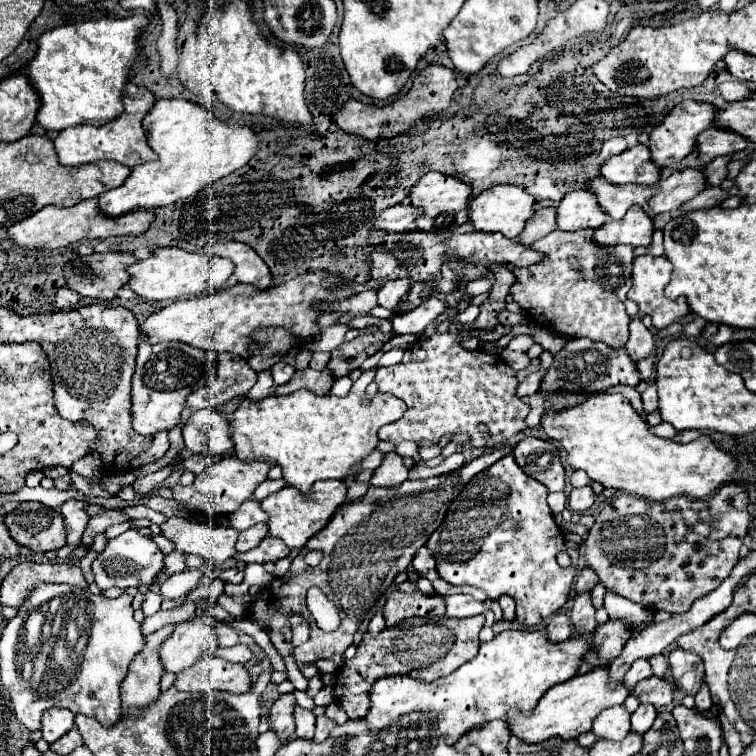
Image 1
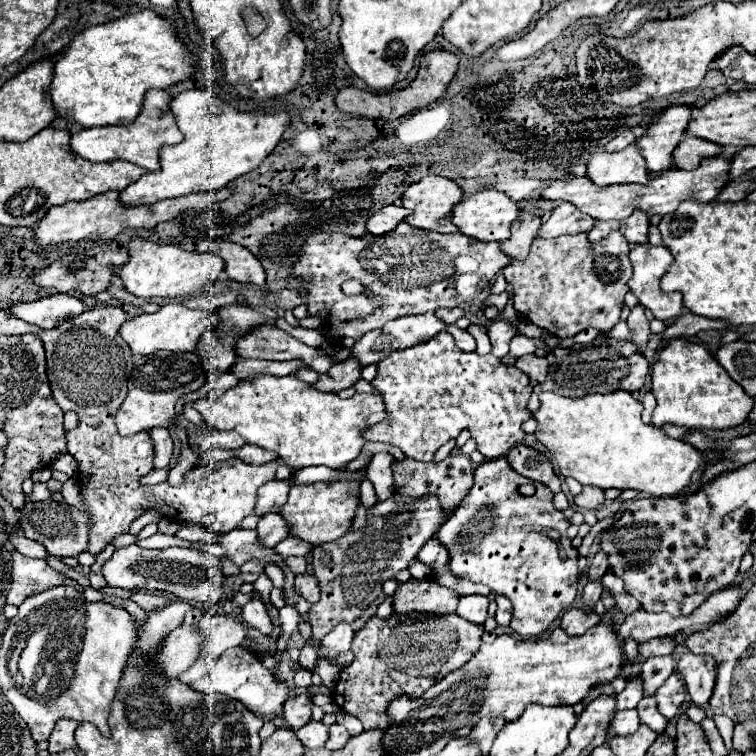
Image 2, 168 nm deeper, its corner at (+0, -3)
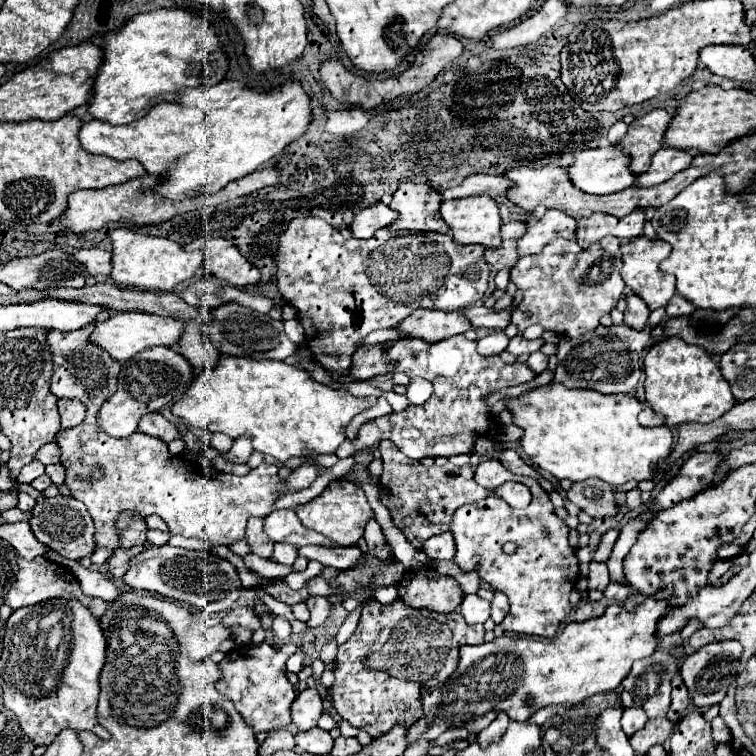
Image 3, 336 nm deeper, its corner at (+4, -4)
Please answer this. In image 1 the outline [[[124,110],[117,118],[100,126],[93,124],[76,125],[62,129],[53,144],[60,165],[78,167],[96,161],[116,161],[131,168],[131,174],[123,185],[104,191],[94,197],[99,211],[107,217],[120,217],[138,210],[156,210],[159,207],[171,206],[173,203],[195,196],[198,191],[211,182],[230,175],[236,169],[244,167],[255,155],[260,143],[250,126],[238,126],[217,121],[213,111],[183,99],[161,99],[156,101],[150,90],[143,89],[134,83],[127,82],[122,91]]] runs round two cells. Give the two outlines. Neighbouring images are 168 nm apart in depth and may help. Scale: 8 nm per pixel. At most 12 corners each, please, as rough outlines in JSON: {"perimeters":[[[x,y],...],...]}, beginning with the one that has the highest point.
{"perimeters":[[[127,82],[124,110],[100,126],[76,125],[53,141],[65,167],[154,160],[142,122],[155,102]],[[188,100],[142,122],[156,158],[94,197],[120,217],[195,196],[260,137]]]}

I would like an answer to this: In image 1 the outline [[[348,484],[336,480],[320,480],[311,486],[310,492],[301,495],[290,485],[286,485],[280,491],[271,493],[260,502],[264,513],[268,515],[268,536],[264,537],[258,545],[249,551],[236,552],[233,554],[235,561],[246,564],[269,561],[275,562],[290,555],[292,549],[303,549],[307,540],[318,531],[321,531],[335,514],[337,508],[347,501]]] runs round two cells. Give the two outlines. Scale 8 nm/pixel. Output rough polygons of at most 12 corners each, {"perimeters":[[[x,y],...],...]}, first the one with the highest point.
{"perimeters":[[[348,484],[290,485],[260,502],[268,536],[303,549],[347,501]],[[266,536],[249,551],[233,554],[246,564],[275,562],[290,555],[281,540]]]}

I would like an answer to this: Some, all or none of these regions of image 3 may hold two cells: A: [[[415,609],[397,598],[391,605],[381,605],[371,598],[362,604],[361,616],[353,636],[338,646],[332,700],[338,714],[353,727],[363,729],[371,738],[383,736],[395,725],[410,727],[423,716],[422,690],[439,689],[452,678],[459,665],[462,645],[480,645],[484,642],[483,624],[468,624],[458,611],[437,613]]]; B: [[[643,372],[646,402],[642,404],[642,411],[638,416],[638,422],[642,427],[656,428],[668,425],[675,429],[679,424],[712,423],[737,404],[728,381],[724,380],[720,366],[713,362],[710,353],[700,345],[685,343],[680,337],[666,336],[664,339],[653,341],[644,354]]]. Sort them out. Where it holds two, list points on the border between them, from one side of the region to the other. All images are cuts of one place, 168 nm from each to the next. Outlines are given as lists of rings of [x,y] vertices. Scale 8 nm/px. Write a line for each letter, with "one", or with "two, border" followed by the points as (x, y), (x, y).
A: one
B: two, border (646, 401), (662, 416), (664, 424)

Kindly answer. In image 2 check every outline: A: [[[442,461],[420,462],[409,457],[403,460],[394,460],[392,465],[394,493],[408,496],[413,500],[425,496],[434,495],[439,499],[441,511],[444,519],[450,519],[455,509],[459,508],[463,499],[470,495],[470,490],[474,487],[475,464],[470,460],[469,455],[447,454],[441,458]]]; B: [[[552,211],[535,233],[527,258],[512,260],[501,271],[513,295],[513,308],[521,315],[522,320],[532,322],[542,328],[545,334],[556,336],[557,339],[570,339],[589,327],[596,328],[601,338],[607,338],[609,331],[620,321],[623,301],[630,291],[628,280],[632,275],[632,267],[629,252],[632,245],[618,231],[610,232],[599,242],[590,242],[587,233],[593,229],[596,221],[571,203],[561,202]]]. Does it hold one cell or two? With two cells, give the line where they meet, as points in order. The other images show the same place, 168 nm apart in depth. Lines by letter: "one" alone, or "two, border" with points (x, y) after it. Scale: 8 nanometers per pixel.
A: one
B: two, border (586, 233), (564, 234), (551, 238), (537, 237), (535, 239)

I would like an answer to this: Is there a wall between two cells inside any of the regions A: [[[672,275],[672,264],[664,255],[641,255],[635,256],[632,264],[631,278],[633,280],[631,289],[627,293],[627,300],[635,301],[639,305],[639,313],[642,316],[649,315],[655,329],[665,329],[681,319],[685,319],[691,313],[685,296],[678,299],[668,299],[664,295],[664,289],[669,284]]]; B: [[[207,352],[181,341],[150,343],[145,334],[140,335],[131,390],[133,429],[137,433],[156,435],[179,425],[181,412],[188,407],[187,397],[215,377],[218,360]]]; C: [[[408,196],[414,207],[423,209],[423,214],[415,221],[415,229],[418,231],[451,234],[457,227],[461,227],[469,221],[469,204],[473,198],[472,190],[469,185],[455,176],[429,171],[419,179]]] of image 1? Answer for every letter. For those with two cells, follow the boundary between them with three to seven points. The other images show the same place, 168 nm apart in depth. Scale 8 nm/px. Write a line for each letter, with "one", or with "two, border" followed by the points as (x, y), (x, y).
A: one
B: one
C: one

